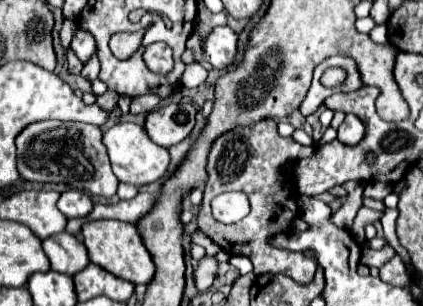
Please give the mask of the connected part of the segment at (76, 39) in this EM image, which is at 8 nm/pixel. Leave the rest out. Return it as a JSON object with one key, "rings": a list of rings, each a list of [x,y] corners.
{"rings":[[[76,23],[76,29],[74,29],[74,37],[72,37],[72,43],[70,43],[72,51],[80,57],[80,61],[88,61],[88,57],[96,51],[96,41],[92,37],[86,35],[84,29],[80,29],[80,25]]]}

